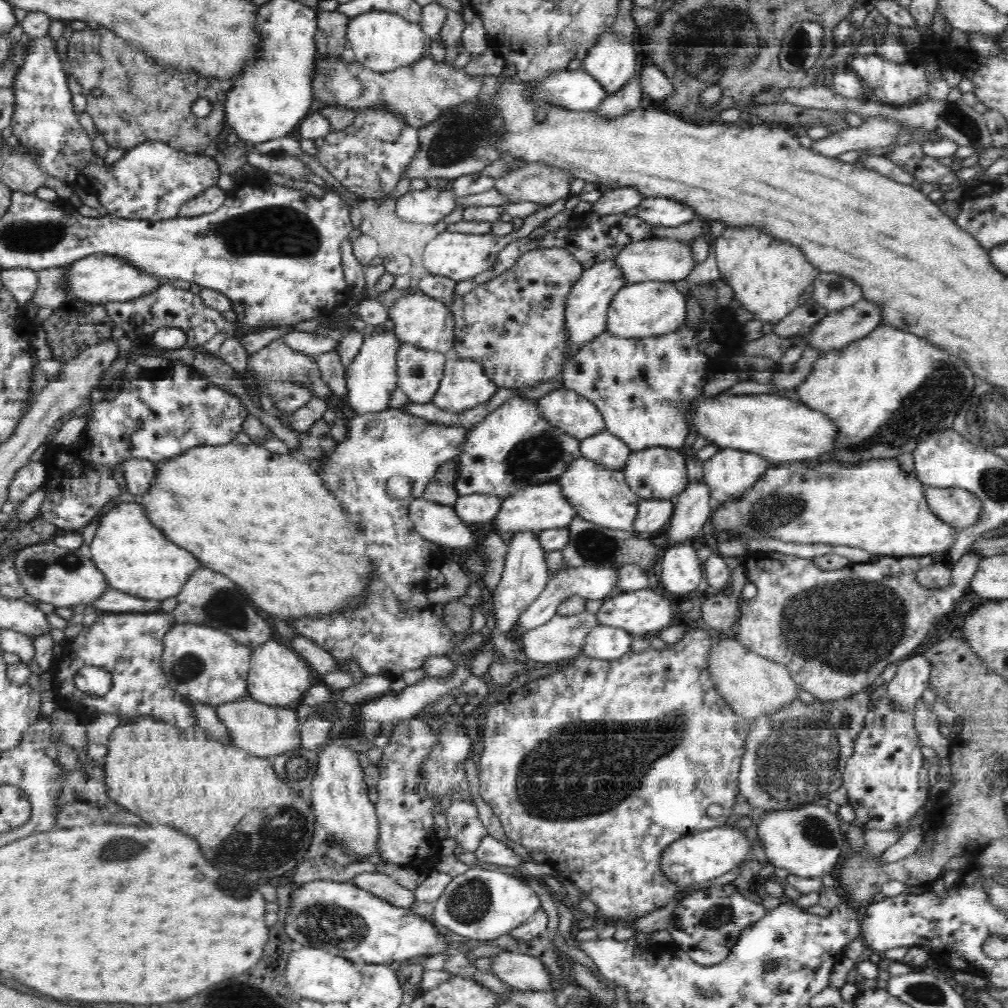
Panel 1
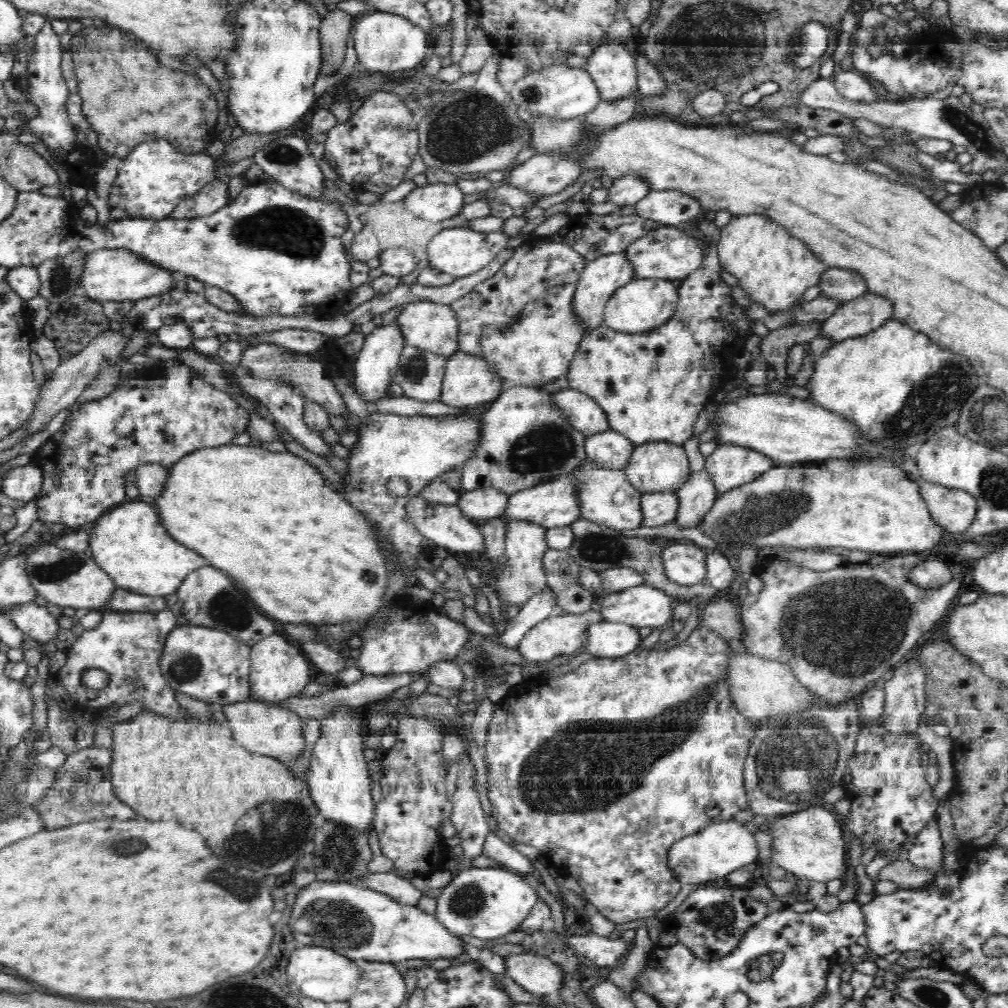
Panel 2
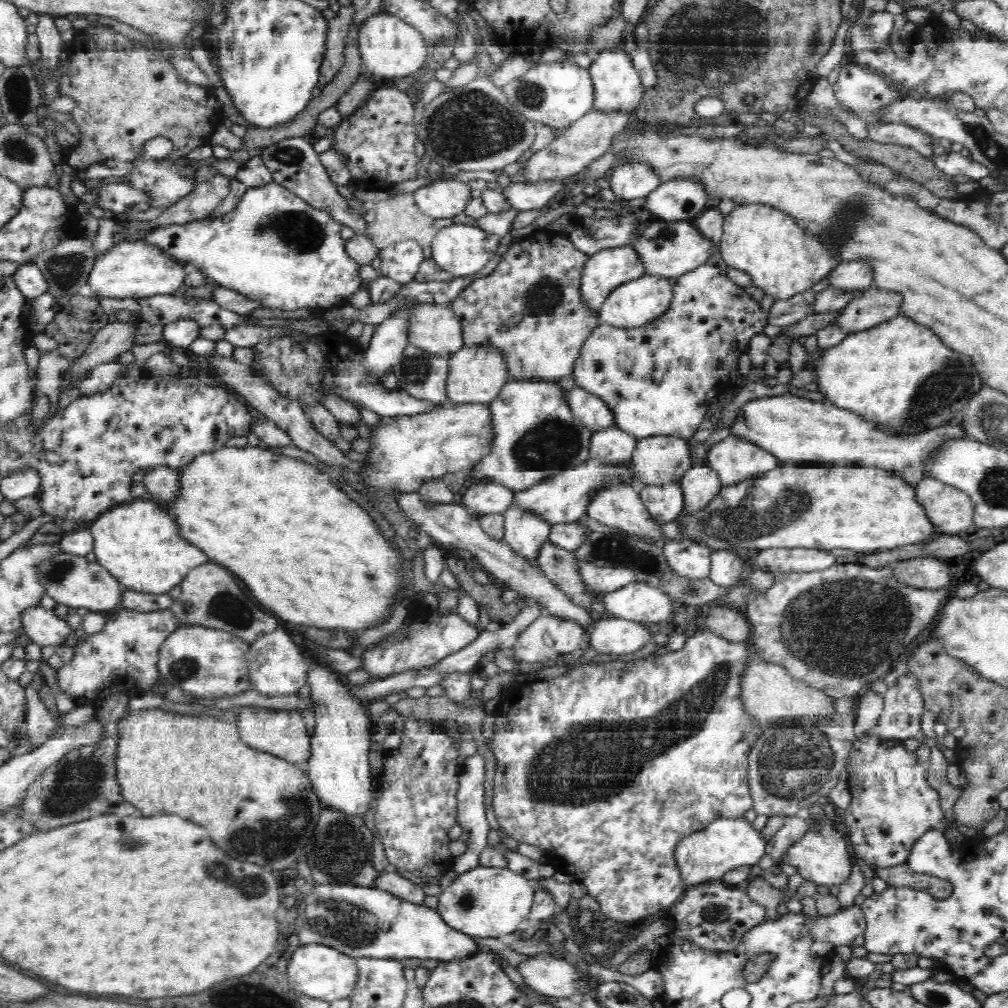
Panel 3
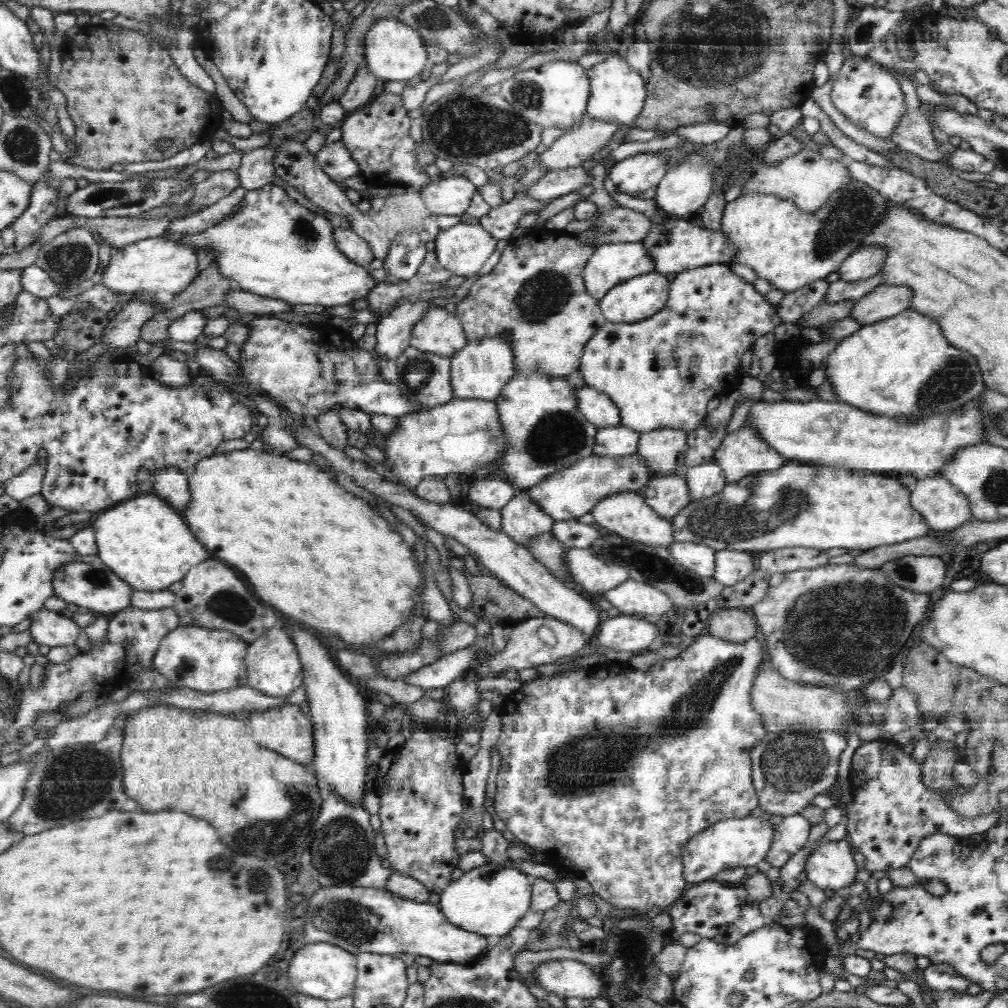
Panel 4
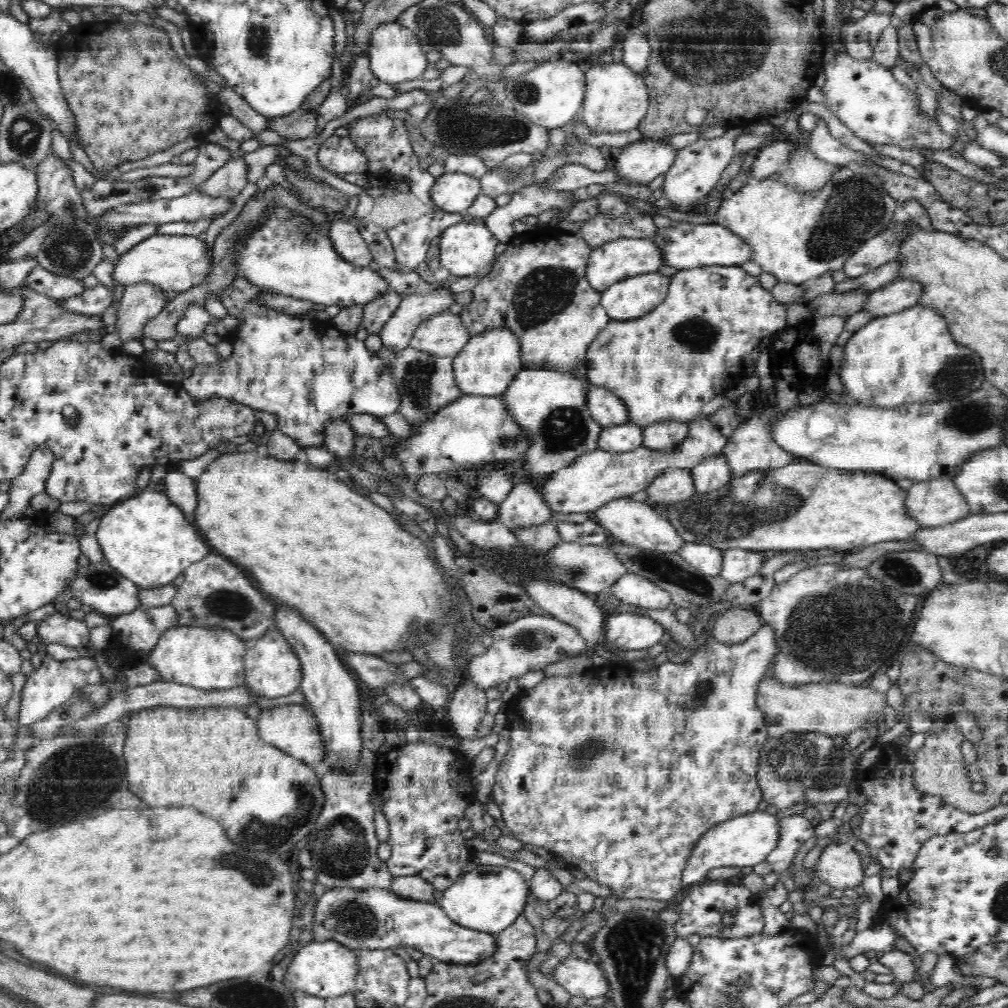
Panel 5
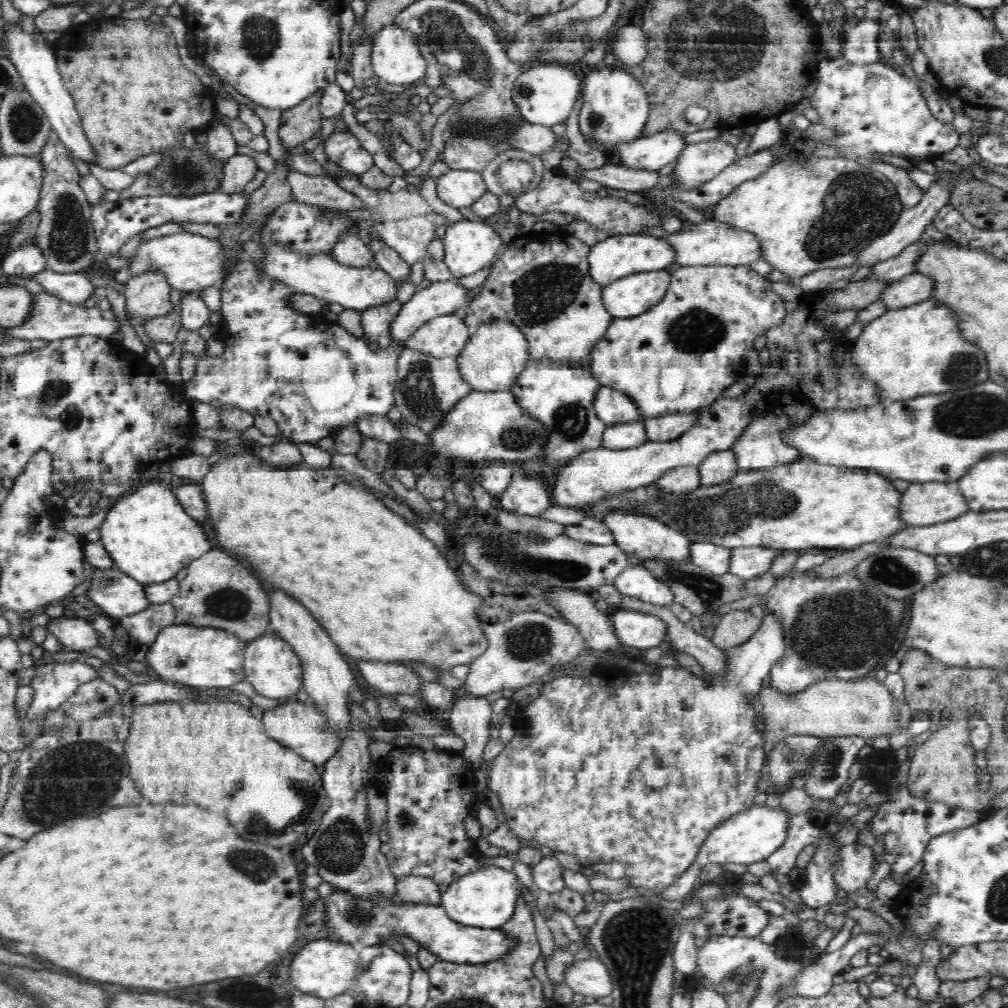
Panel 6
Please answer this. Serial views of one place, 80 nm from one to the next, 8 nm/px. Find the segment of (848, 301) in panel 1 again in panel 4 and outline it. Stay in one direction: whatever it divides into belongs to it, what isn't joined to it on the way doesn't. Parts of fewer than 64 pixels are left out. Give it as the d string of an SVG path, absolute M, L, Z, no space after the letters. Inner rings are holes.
M872 248L872 250L856 250L852 256L840 265L837 270L839 280L844 282L858 282L868 280L870 276L881 272L884 266L884 250Z

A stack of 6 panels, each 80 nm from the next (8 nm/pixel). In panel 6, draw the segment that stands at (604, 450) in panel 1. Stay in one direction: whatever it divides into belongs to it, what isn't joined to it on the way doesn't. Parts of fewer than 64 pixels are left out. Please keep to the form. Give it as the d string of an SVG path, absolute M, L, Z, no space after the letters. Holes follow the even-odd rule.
M643 420L609 425L602 437L602 447L610 450L627 450L647 442Z

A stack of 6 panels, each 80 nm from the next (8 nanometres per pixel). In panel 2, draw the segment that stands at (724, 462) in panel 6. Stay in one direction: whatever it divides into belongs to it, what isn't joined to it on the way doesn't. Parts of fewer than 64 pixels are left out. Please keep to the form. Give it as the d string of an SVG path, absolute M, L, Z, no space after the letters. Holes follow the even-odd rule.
M707 470L694 471L677 492L678 510L674 522L680 528L696 528L717 498L715 482Z

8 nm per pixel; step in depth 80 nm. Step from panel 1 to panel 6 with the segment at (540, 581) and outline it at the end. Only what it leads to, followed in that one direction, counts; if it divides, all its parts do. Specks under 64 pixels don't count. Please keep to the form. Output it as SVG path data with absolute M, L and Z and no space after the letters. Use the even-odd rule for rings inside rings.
M522 469L513 472L510 484L498 502L506 512L534 517L552 506L551 494L540 474L526 474Z

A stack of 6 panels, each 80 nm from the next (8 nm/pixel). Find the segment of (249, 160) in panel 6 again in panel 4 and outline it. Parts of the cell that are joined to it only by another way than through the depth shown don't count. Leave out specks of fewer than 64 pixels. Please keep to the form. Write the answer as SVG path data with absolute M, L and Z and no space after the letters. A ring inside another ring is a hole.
M238 170L210 173L206 180L196 184L190 208L208 208L228 194L232 194L238 185L240 185Z

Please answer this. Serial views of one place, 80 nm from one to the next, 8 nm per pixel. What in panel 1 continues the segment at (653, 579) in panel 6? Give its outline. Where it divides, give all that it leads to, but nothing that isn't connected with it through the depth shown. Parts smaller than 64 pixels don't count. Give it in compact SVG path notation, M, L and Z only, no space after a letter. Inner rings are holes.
M640 588L634 591L621 591L612 597L603 600L599 611L595 614L600 625L623 627L631 631L634 636L642 635L666 628L675 622L672 618L672 606L664 597L660 589Z

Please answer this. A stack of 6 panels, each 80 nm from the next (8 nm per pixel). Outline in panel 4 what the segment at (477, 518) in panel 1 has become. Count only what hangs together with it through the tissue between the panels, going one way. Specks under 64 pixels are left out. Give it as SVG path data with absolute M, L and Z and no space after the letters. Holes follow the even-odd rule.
M493 477L491 480L470 480L468 500L472 500L479 508L504 508L518 490L503 477Z

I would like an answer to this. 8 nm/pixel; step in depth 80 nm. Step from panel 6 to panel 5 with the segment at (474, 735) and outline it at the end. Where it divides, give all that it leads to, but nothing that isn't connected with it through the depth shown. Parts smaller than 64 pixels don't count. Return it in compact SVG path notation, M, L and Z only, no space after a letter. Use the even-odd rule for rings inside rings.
M463 677L457 681L456 685L452 687L452 694L449 700L448 716L452 717L452 733L460 739L476 739L474 735L480 726L482 718L487 712L486 694L474 685L469 685Z

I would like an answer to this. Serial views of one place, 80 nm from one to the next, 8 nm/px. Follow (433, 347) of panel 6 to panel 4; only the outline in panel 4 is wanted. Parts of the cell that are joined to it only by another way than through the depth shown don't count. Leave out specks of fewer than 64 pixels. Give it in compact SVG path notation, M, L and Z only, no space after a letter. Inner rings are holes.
M436 307L416 322L410 347L447 357L464 348L468 342L459 318L445 308Z

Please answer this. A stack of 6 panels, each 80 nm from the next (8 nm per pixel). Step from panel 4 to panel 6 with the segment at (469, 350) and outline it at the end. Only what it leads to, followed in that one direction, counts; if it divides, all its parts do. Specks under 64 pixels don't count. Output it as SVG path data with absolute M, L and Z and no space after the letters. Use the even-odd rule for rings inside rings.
M489 319L473 331L468 344L457 356L460 374L472 391L510 389L528 364L528 345L527 338L511 322Z

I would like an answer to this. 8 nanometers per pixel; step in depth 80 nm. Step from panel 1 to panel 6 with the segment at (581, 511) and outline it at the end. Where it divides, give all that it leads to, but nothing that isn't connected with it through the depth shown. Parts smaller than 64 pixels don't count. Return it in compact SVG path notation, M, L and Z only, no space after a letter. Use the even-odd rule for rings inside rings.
M610 512L601 520L614 535L614 543L626 554L630 553L644 560L670 560L690 562L691 539L684 533L670 528L650 515L640 513Z

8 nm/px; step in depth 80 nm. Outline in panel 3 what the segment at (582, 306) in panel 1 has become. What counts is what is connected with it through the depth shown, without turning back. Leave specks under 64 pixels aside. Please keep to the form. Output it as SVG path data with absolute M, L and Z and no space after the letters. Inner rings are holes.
M632 246L606 248L586 261L580 290L589 306L600 312L605 299L617 286L646 274L642 257Z

